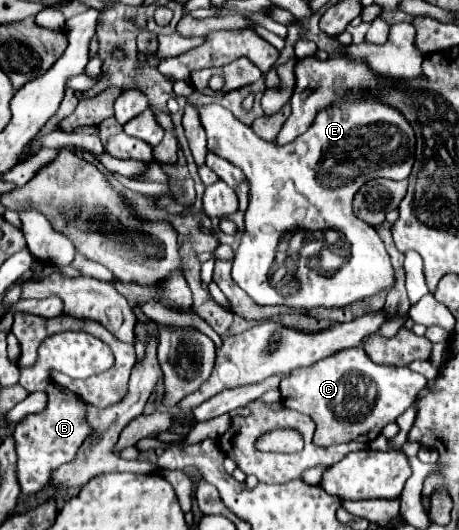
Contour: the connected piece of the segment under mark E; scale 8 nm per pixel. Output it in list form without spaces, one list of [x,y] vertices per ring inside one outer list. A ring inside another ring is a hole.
[[[359,92],[353,96],[347,94],[341,102],[321,110],[305,134],[285,145],[257,138],[249,126],[241,124],[227,108],[219,104],[201,106],[199,116],[207,132],[207,148],[241,168],[249,181],[250,200],[245,212],[245,232],[235,252],[233,280],[257,304],[287,304],[303,308],[345,306],[355,300],[369,298],[379,290],[389,292],[393,288],[395,278],[385,244],[379,234],[371,230],[371,226],[353,214],[351,202],[357,190],[369,180],[405,180],[409,176],[415,158],[415,132],[399,110],[383,104],[373,92]],[[329,246],[349,246],[349,256],[343,270],[323,276],[317,272],[317,264],[321,250]]]

